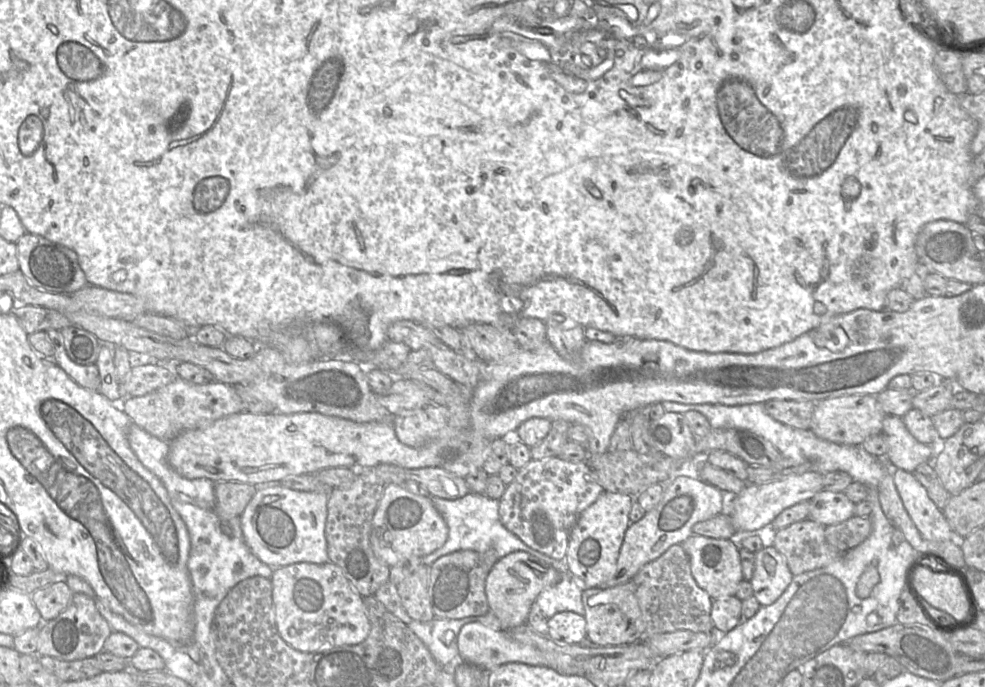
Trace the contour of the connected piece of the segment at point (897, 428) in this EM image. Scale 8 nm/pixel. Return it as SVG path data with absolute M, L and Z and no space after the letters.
M886 415L881 433L887 444L887 458L897 469L913 472L921 463L933 462L937 445L916 440L906 428L902 417Z

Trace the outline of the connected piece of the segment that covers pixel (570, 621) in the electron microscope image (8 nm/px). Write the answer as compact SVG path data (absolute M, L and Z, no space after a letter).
M563 611L548 619L548 637L557 644L587 642L586 620L575 612Z

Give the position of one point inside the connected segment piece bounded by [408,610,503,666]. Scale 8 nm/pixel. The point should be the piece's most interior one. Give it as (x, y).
(439, 635)

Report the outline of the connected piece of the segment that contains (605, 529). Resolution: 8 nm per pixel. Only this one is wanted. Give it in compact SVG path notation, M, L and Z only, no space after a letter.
M603 491L579 516L570 532L564 558L570 575L584 588L603 585L614 574L620 548L628 528L629 512L635 498L622 493Z

